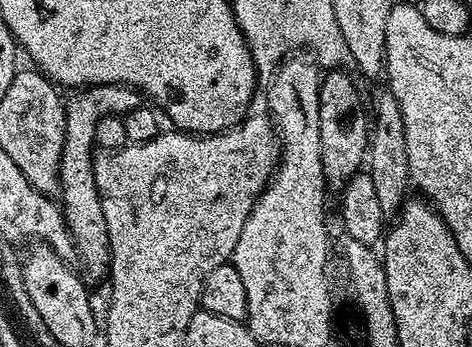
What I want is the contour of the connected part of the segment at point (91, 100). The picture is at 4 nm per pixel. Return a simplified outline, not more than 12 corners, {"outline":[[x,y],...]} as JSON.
{"outline":[[93,84],[67,97],[58,196],[89,281],[112,263],[92,139],[144,93]]}

